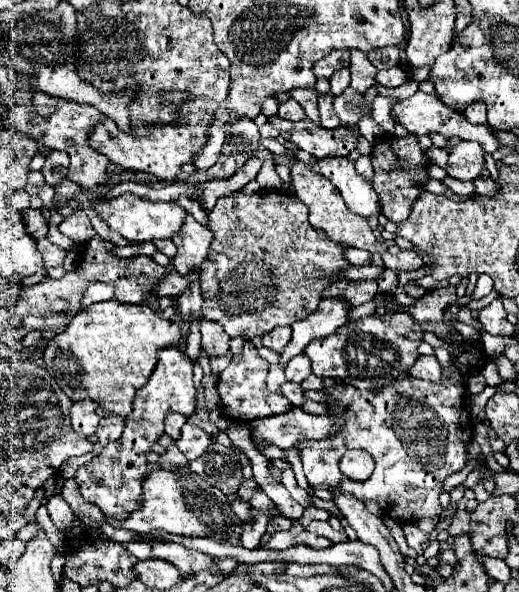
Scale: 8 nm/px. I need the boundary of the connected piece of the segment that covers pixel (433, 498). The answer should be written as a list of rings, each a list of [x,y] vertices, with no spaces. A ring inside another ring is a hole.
[[[443,369],[445,379],[441,383],[429,383],[429,381],[401,381],[397,385],[387,385],[379,391],[359,391],[351,385],[335,385],[331,389],[325,389],[325,393],[331,395],[331,401],[327,403],[331,407],[331,413],[347,415],[347,423],[343,425],[341,433],[337,437],[325,439],[325,441],[303,441],[297,443],[301,449],[301,461],[303,471],[307,477],[307,483],[311,489],[329,489],[333,491],[337,485],[341,491],[347,491],[355,495],[355,499],[363,501],[377,501],[385,515],[391,515],[395,521],[403,523],[415,523],[419,519],[433,519],[437,517],[441,509],[439,493],[443,481],[461,471],[467,461],[467,443],[473,437],[473,425],[469,409],[465,407],[465,391],[455,385],[449,379],[447,369]],[[345,449],[365,449],[375,459],[377,467],[373,475],[363,481],[351,481],[339,471],[339,461],[343,457]]]

